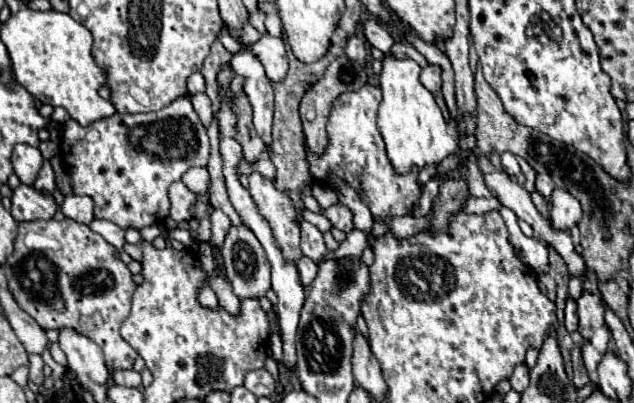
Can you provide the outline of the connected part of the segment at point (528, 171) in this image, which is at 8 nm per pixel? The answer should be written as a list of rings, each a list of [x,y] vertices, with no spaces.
[[[516,156],[516,159],[521,167],[522,173],[526,178],[525,189],[527,189],[527,191],[531,194],[535,191],[536,172],[523,158]]]

